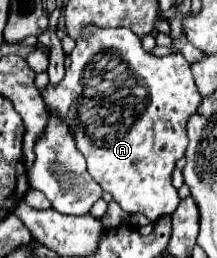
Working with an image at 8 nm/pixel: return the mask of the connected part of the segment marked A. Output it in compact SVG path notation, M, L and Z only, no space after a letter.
M87 26L83 38L77 38L75 42L77 44L71 52L73 62L65 72L63 82L55 88L47 86L41 96L51 112L57 112L69 124L93 180L103 186L103 190L113 196L113 202L117 202L125 212L139 212L155 222L157 218L171 214L179 204L179 194L171 184L171 172L175 162L185 154L185 126L201 102L189 62L183 58L183 54L167 54L157 58L145 52L139 36L127 28L99 30L95 26Z

